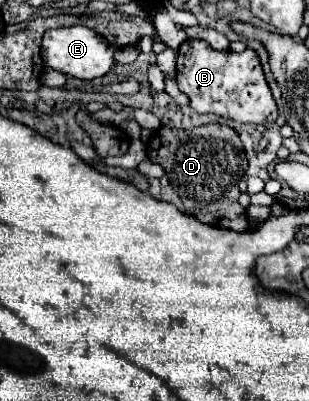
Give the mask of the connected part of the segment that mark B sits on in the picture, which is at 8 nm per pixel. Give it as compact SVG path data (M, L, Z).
M185 40L177 54L177 84L179 90L189 98L189 106L193 110L247 124L277 120L277 104L255 50L247 48L241 54L233 50L219 52L203 40Z

